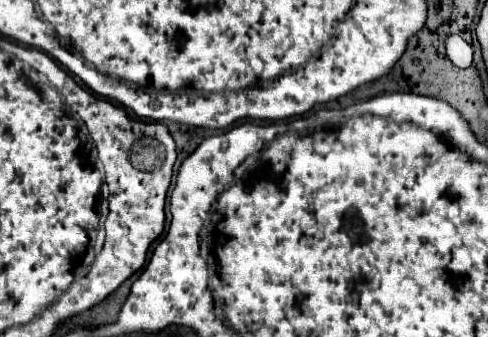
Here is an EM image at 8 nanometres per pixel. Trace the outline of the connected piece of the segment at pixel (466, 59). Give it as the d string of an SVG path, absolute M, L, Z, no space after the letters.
M450 35L446 39L446 55L456 67L464 69L472 65L472 47L460 35Z

